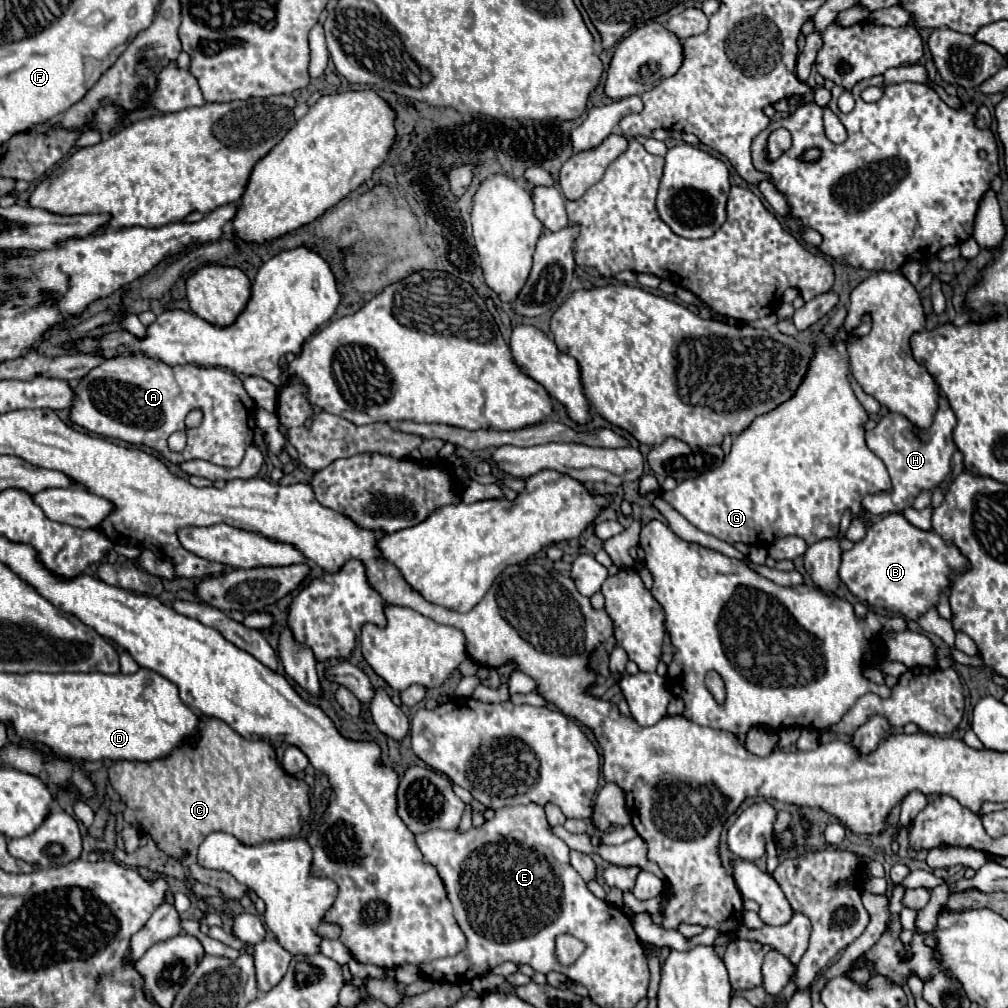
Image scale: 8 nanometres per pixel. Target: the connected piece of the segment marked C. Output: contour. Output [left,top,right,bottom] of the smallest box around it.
[108,719,310,899]

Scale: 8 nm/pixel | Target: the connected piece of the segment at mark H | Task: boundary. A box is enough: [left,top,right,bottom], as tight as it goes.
[862,395,956,515]

